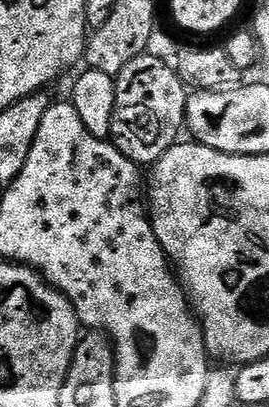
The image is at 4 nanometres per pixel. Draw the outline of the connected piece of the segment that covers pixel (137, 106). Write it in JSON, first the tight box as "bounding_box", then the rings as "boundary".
{"bounding_box":[109,51,188,166],"boundary":[[[147,51],[132,59],[116,78],[116,115],[112,115],[109,140],[135,165],[153,166],[184,133],[188,90],[177,68]]]}

